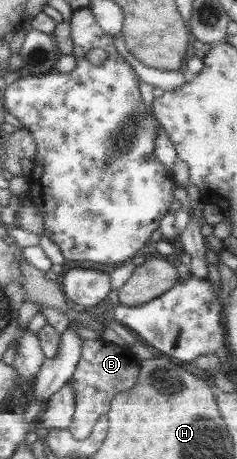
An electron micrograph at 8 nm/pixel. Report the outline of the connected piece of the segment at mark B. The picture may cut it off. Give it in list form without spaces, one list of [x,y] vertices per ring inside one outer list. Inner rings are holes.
[[[113,337],[87,339],[82,341],[80,361],[76,365],[73,377],[67,382],[73,384],[75,411],[68,430],[77,441],[87,439],[101,415],[109,411],[109,405],[117,393],[131,389],[137,383],[140,361],[133,353]]]

